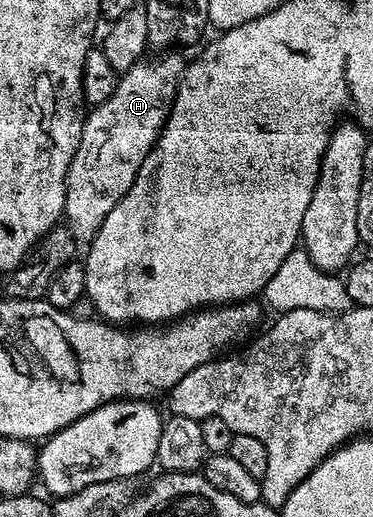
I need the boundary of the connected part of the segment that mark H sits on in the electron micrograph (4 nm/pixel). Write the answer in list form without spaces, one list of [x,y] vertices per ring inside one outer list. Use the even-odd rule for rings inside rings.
[[[169,52],[164,56],[153,56],[148,60],[142,60],[130,70],[124,71],[117,79],[115,92],[103,104],[92,107],[88,111],[85,127],[79,140],[79,148],[75,148],[75,156],[69,165],[69,171],[65,177],[65,213],[64,225],[68,226],[71,236],[78,244],[88,244],[94,236],[103,228],[103,220],[107,220],[111,208],[127,196],[131,184],[135,184],[135,176],[147,156],[147,152],[153,149],[157,137],[165,126],[165,115],[173,107],[173,101],[177,95],[177,85],[181,82],[181,76],[185,73],[186,59]]]

